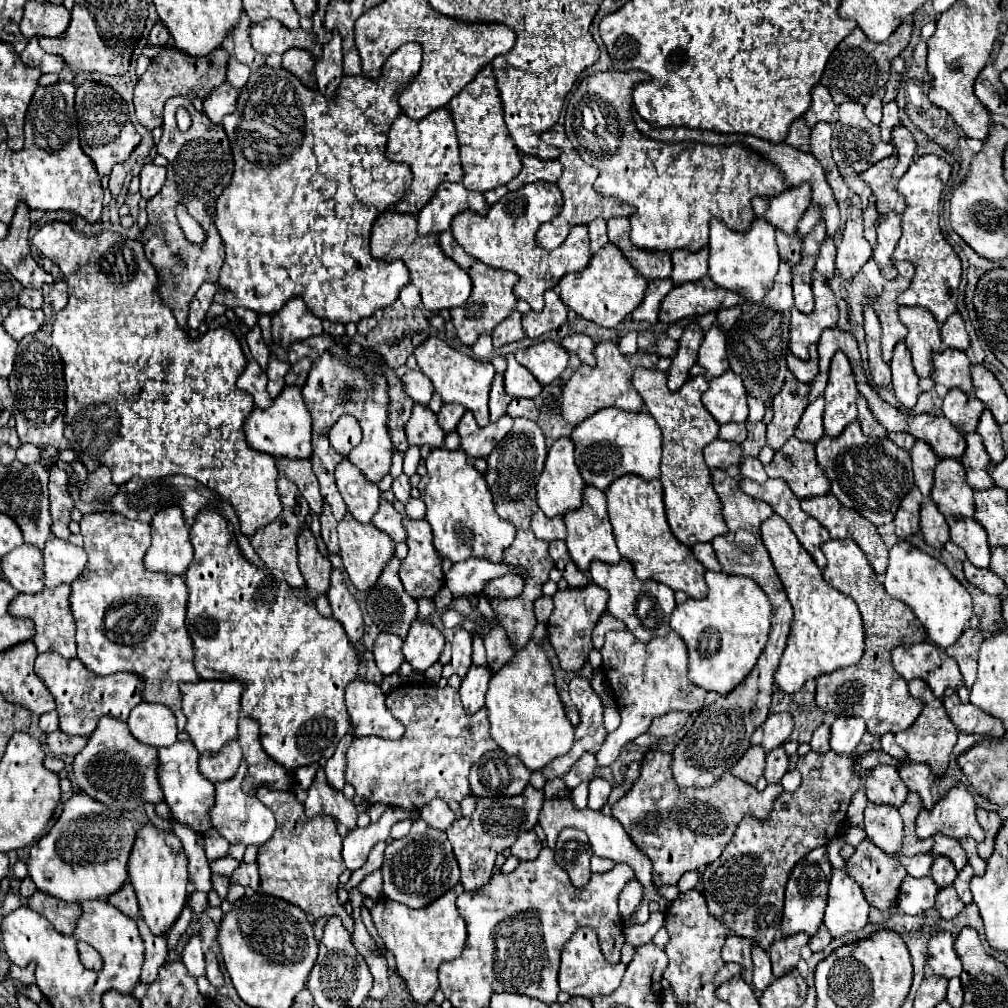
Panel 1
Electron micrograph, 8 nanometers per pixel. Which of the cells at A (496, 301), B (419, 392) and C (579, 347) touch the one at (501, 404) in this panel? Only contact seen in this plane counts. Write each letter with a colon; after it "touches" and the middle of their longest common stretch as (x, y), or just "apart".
A: apart
B: apart
C: apart

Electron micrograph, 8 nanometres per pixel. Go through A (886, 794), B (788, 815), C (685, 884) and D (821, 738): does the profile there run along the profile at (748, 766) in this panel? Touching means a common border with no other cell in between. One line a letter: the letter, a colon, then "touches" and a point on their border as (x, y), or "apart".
A: apart
B: apart
C: apart
D: apart

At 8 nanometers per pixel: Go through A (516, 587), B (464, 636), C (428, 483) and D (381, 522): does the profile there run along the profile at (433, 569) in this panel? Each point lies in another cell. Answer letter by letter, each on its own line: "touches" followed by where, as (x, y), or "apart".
A: apart
B: apart
C: touches (433, 538)
D: touches (404, 528)

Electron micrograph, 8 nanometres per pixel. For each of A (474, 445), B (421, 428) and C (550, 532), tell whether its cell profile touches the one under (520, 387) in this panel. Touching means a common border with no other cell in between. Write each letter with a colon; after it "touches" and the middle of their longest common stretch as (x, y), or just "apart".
A: apart
B: apart
C: apart

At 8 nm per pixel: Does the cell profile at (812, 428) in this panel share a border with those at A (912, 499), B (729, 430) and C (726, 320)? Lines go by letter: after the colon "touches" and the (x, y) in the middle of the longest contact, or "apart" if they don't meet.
A: apart
B: apart
C: apart

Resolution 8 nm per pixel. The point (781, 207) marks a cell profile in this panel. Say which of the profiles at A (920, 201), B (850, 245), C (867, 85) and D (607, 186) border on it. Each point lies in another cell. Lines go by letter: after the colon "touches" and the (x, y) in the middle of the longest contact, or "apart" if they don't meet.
A: apart
B: apart
C: apart
D: touches (762, 195)

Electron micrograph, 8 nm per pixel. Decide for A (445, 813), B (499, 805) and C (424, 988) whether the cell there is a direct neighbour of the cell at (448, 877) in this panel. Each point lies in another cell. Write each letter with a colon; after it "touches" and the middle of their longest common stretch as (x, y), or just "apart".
A: touches (429, 825)
B: touches (454, 854)
C: touches (422, 907)

